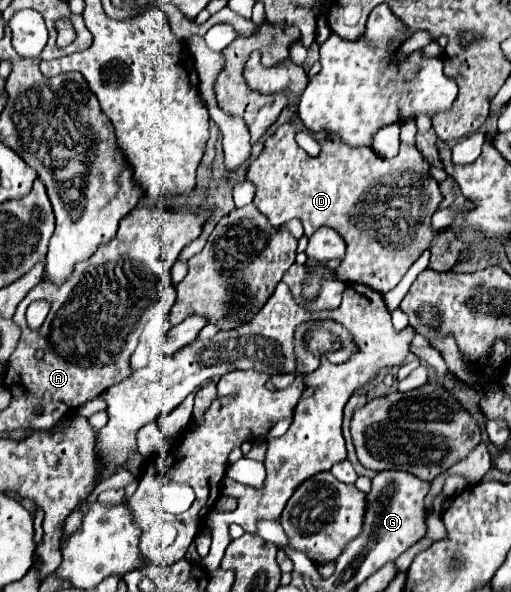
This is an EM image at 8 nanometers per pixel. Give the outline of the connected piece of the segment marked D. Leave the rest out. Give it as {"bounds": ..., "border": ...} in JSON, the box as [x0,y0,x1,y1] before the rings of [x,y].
{"bounds":[246,117,464,293],"border":[[[296,117],[280,125],[278,131],[266,139],[260,157],[250,163],[246,179],[256,187],[254,205],[274,227],[300,217],[308,237],[326,225],[336,229],[344,241],[348,241],[348,255],[336,269],[342,281],[358,281],[378,293],[388,293],[400,283],[404,273],[426,247],[432,247],[430,267],[436,271],[450,271],[456,261],[462,259],[464,243],[460,243],[452,231],[438,235],[430,229],[430,217],[438,209],[442,197],[436,179],[432,179],[428,171],[420,173],[422,167],[414,169],[414,163],[406,163],[404,159],[402,165],[410,165],[404,173],[410,173],[410,177],[416,179],[408,179],[408,185],[392,183],[390,159],[378,157],[370,147],[352,149],[338,137],[320,133],[316,139],[322,151],[318,157],[312,157],[298,147],[298,131],[308,129]]]}

